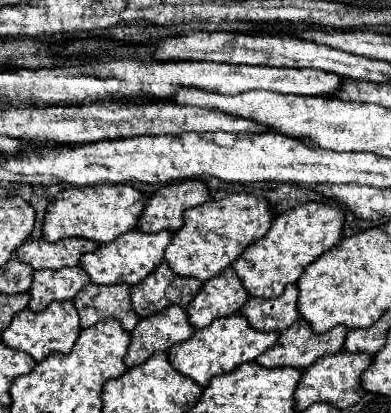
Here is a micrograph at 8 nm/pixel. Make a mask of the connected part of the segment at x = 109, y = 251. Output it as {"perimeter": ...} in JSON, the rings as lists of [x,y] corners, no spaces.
{"perimeter":[[[129,231],[123,233],[117,241],[103,243],[97,251],[85,253],[81,257],[81,267],[87,271],[89,279],[97,285],[115,285],[115,283],[129,283],[137,285],[141,283],[149,273],[155,271],[157,263],[163,261],[165,247],[169,245],[169,239],[173,241],[173,231],[159,231],[159,233],[143,233],[143,231]]]}

